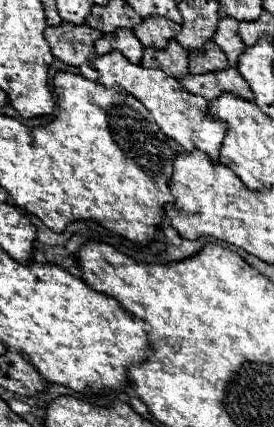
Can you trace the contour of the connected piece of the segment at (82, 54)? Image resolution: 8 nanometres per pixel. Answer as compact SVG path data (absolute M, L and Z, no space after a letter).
M61 23L61 27L45 29L45 39L51 45L53 57L71 67L91 67L91 59L95 55L93 43L101 37L101 31L93 31L89 25Z

